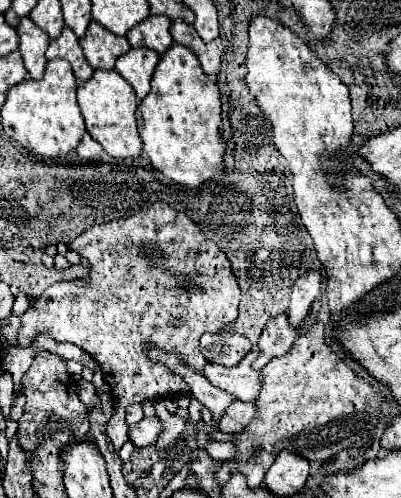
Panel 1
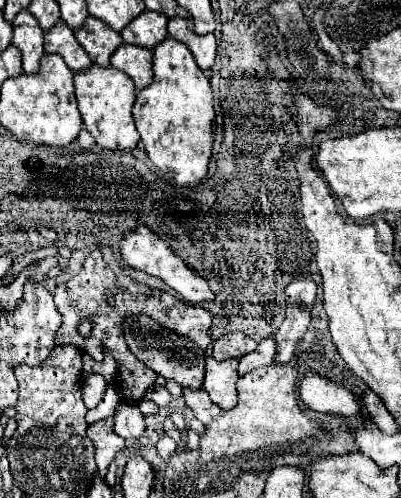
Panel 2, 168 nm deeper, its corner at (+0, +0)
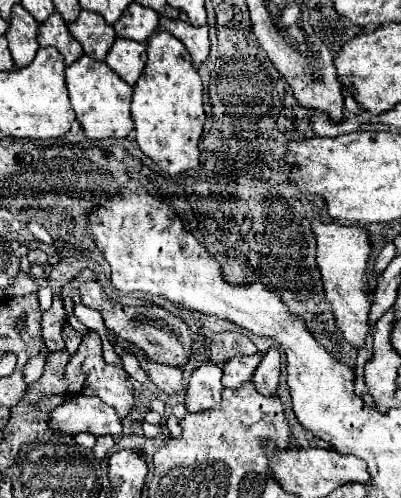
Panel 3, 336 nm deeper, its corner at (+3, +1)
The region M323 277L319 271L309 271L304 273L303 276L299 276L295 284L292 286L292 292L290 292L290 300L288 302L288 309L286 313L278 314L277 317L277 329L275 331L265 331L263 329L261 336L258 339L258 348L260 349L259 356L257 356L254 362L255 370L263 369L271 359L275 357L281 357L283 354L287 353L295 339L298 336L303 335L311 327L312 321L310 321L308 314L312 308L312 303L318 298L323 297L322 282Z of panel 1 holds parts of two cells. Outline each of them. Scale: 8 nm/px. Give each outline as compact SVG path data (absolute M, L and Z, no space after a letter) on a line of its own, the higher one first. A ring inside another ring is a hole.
M309 271L299 276L290 292L290 300L286 314L289 316L290 323L298 326L308 316L312 303L318 298L323 297L322 282L323 277L319 271Z
M286 313L278 314L276 317L277 329L275 331L265 331L263 329L258 339L257 346L260 353L254 362L255 370L263 369L271 362L271 359L281 357L287 353L295 339L308 331L312 324L308 316L298 326L291 325L289 316Z

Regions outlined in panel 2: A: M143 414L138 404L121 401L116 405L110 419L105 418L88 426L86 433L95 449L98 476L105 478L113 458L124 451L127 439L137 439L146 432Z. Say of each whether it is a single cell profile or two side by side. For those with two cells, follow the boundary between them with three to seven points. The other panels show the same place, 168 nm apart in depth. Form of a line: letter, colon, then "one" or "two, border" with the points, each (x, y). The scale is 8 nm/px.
A: two, border (110, 418), (112, 430), (125, 440)

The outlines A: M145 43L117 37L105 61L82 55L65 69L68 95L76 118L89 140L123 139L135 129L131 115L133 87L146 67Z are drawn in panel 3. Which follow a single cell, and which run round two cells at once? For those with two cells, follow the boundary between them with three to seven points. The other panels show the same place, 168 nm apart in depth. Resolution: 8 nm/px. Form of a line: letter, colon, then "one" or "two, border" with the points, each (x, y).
A: two, border (105, 61), (122, 79), (133, 86)

